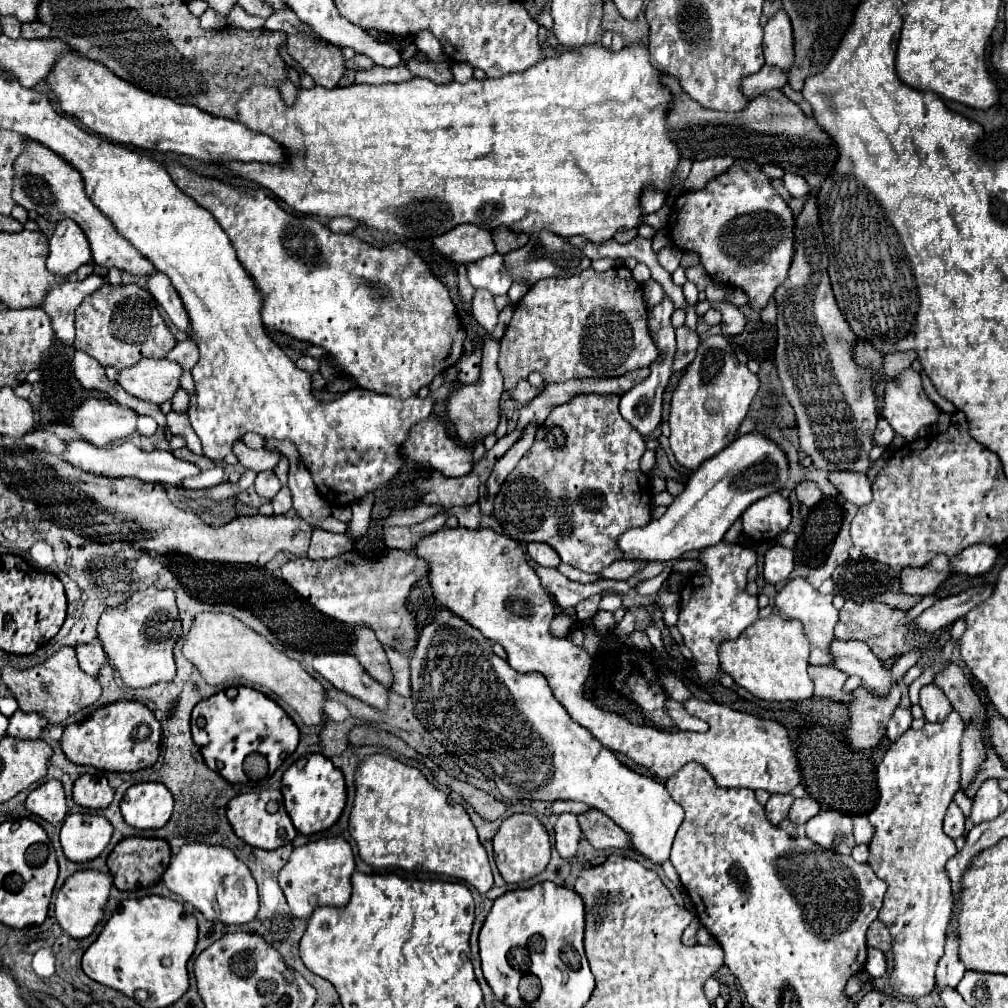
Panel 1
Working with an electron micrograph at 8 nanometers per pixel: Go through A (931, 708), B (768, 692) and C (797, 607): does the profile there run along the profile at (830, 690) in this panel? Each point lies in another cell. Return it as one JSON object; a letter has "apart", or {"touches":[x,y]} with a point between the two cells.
{"A":"apart","B":{"touches":[810,679]},"C":{"touches":[821,666]}}

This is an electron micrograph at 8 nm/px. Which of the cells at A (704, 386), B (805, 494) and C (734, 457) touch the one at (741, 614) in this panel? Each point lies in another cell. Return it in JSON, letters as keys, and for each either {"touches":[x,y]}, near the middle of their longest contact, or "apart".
{"A":"apart","B":"apart","C":{"touches":[711,546]}}

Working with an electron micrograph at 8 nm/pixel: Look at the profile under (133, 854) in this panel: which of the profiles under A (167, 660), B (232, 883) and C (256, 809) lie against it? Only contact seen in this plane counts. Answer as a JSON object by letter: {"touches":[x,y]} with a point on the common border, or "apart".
{"A":"apart","B":{"touches":[167,867]},"C":"apart"}

